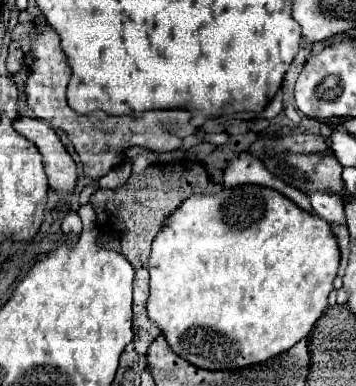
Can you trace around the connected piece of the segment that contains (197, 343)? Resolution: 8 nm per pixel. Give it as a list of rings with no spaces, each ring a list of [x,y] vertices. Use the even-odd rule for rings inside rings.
[[[237,186],[237,188],[221,190],[217,194],[193,194],[173,214],[167,216],[161,232],[157,232],[153,240],[153,250],[149,258],[151,292],[147,300],[147,316],[161,328],[161,334],[165,336],[171,350],[183,360],[191,362],[193,366],[205,368],[205,370],[245,368],[251,364],[265,362],[289,350],[311,332],[313,324],[319,320],[319,316],[327,308],[327,296],[333,288],[333,278],[337,276],[337,268],[339,268],[339,248],[337,248],[335,236],[331,234],[331,226],[325,220],[321,220],[317,214],[309,214],[301,210],[277,190],[271,190],[265,186]]]

